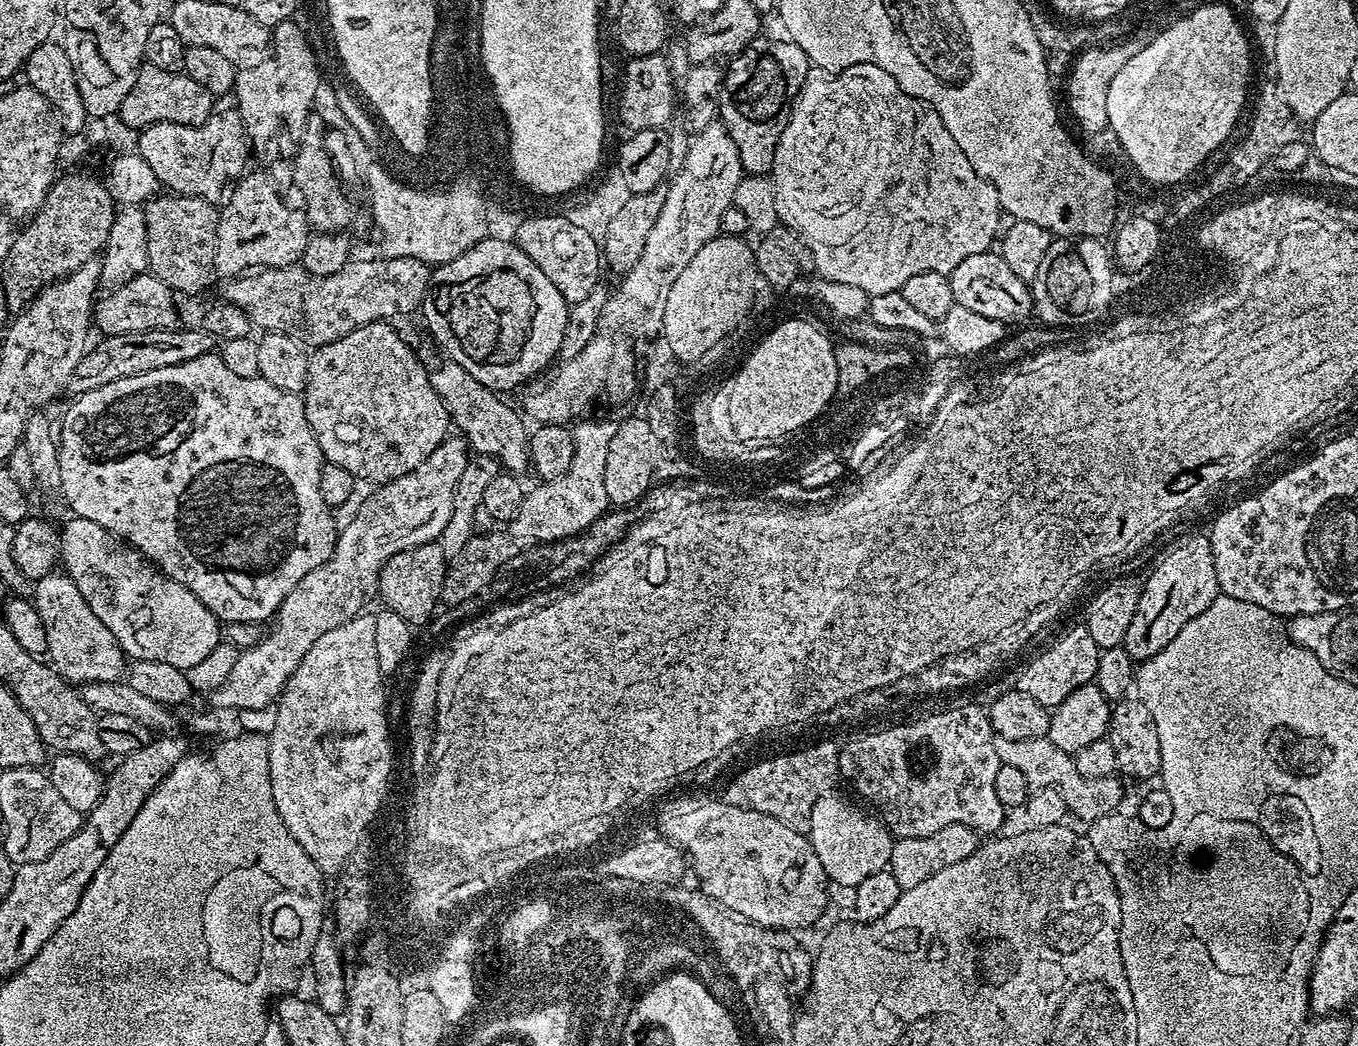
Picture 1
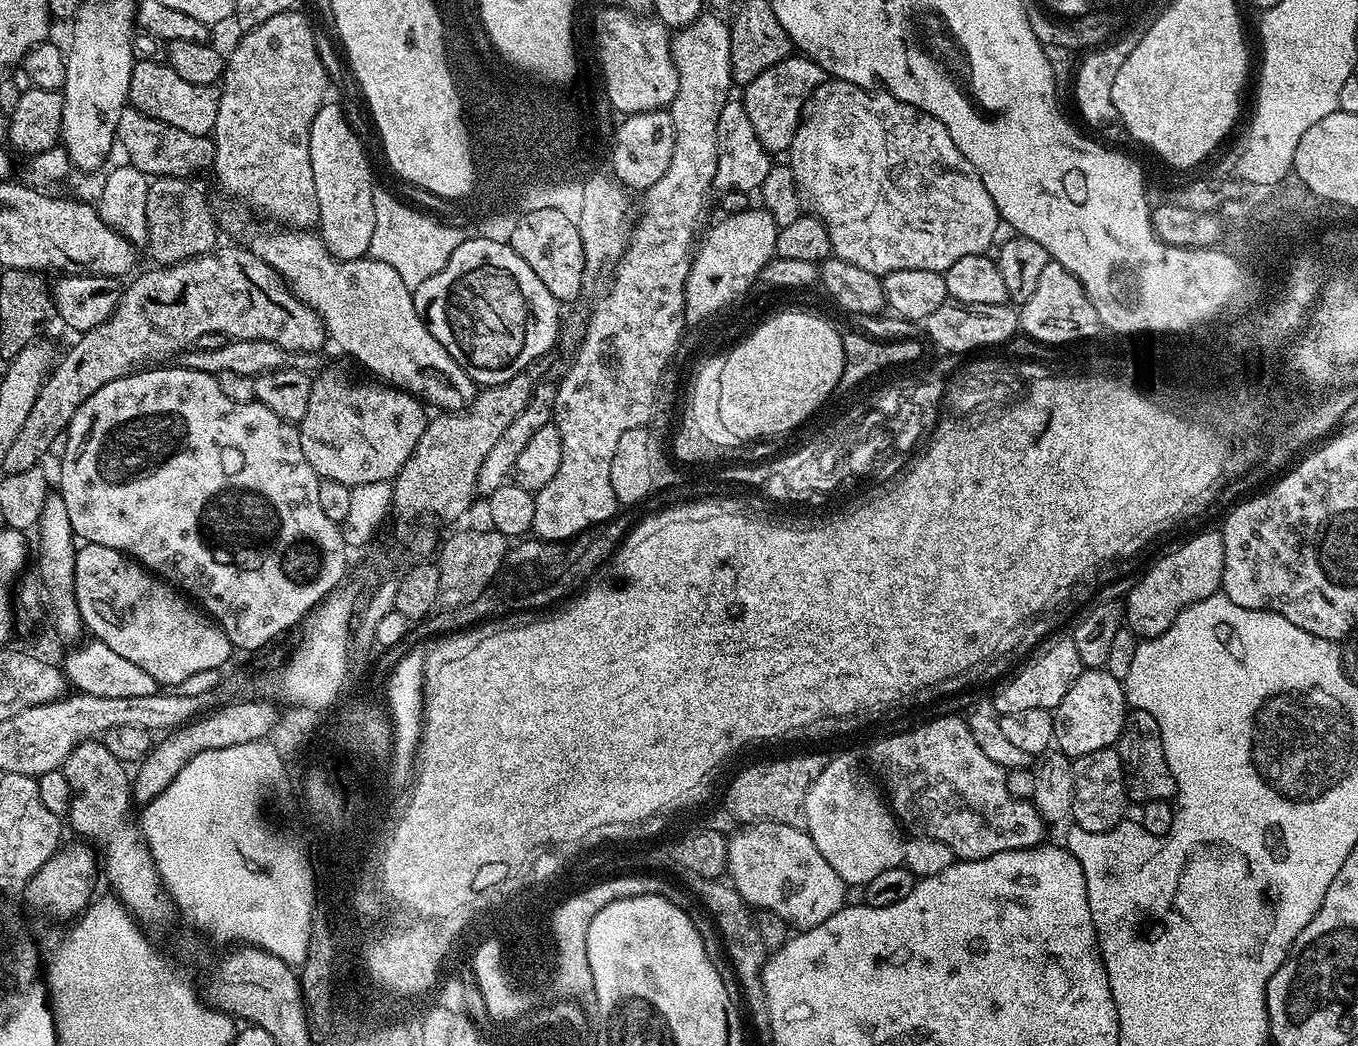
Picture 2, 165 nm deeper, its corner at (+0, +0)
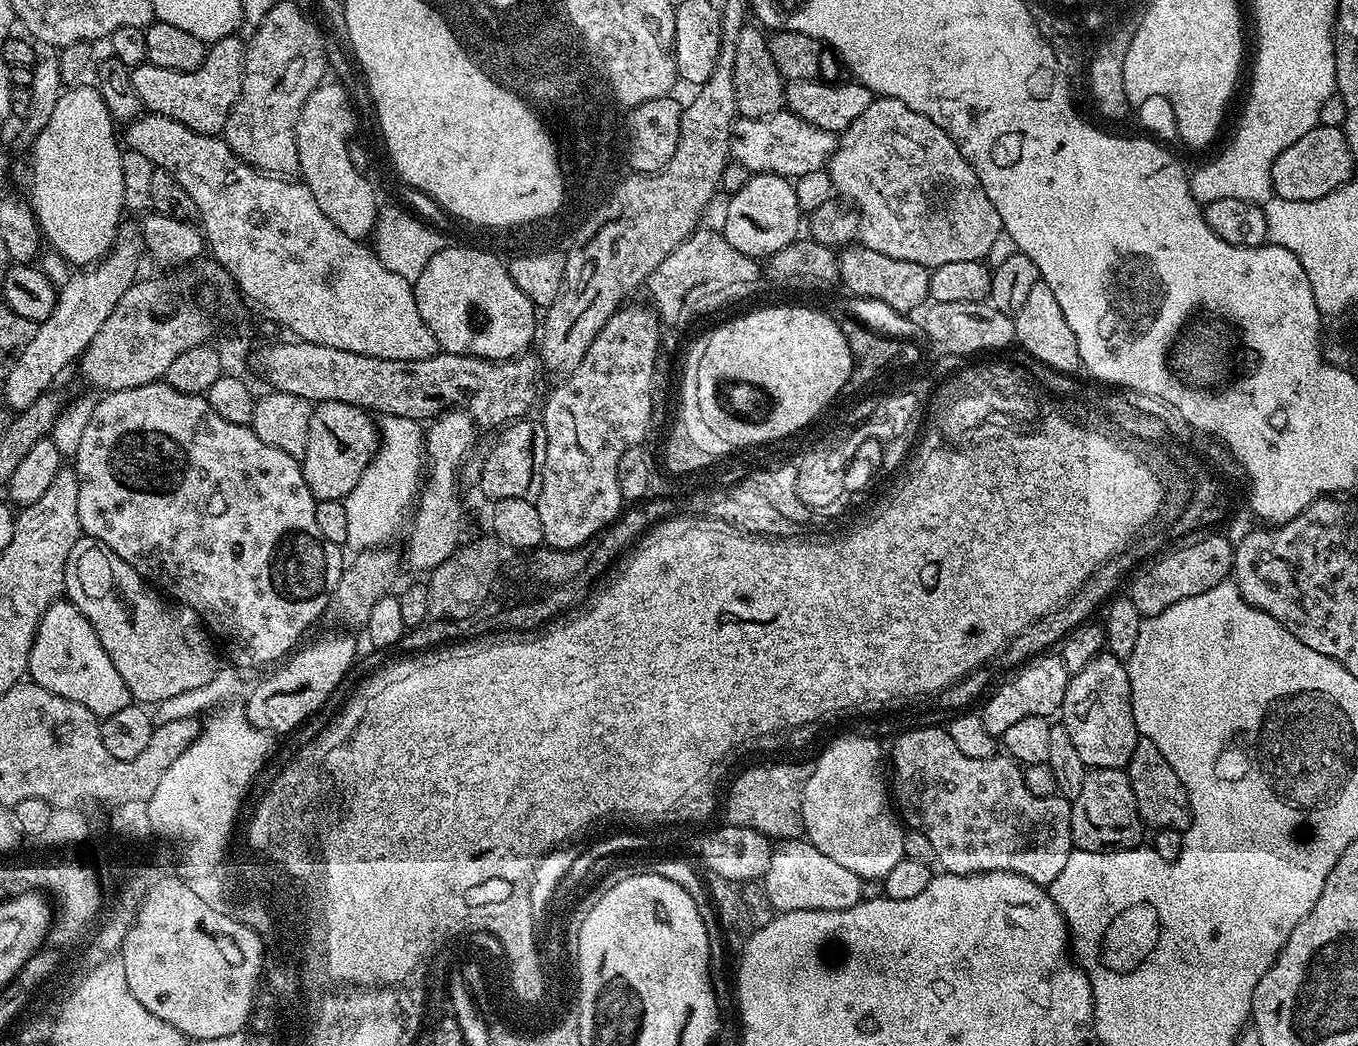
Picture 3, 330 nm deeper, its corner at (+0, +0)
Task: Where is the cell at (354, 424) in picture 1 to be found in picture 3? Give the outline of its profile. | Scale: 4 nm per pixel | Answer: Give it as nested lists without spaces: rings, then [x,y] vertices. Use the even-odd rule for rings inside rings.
[[[319,401],[312,409],[310,438],[302,457],[306,486],[310,486],[312,497],[316,500],[343,500],[354,486],[358,486],[358,478],[372,461],[377,447],[377,421],[364,409],[346,402]]]

